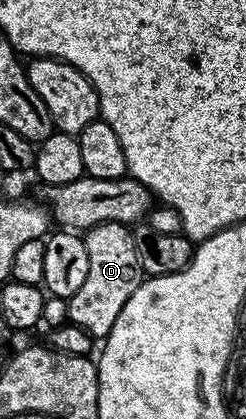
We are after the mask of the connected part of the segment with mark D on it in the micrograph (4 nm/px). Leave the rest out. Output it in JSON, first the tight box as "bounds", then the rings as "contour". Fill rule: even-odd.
{"bounds":[68,223,144,341],"contour":[[[101,223],[89,228],[84,238],[88,249],[88,277],[68,301],[69,322],[87,331],[95,341],[102,341],[112,329],[112,325],[116,325],[120,309],[128,305],[128,297],[136,293],[144,276],[140,261],[136,257],[134,233],[127,224]]]}

